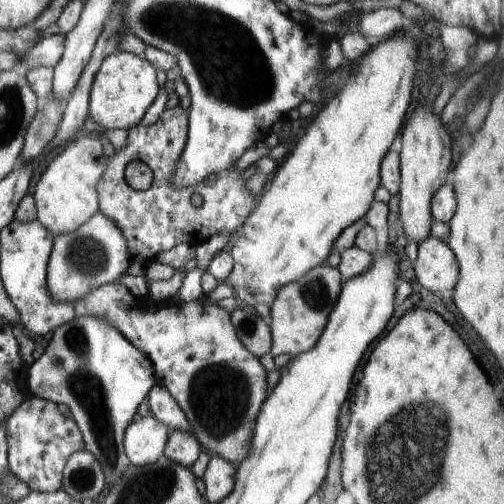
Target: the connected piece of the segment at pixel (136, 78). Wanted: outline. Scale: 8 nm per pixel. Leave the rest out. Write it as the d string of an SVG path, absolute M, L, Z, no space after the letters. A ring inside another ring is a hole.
M118 50L102 62L94 78L90 94L90 116L103 131L112 128L130 130L140 125L159 90L156 68L146 58L138 58L128 50Z

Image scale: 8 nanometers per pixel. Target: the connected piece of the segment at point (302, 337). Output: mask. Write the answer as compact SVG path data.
M325 262L304 274L296 282L278 290L270 312L272 317L272 324L270 324L271 354L273 357L288 354L292 358L309 352L316 346L316 342L320 340L320 336L328 324L328 316L332 314L332 310L337 304L336 300L338 300L343 282L340 271Z

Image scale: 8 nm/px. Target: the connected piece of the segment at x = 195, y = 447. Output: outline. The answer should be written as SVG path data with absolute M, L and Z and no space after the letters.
M172 430L168 436L165 456L168 460L191 470L202 451L201 445L193 434L182 432L182 430Z

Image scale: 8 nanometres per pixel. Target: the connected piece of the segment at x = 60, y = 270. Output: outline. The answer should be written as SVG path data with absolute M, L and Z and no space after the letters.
M96 212L76 232L62 234L54 239L48 260L48 292L54 302L74 302L90 294L104 284L113 284L121 279L130 266L130 256L124 234L114 222L101 212Z

